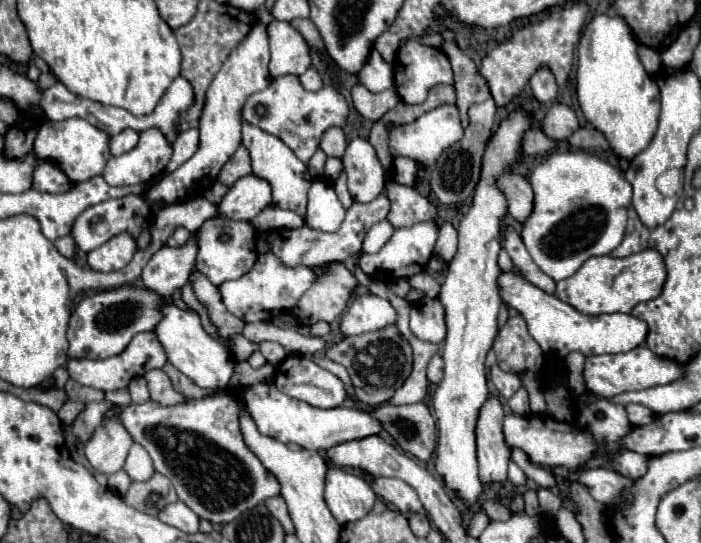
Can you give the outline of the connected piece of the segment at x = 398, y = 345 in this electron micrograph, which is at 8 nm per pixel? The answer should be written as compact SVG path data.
M388 325L380 331L372 331L356 337L344 337L340 343L328 347L326 357L348 369L356 399L368 407L388 403L394 397L394 393L404 385L404 381L412 371L410 343L400 335L396 325Z

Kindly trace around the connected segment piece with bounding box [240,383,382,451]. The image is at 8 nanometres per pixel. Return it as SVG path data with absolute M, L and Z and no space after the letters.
M256 383L256 385L244 387L244 389L240 389L240 395L246 403L248 415L254 419L254 423L262 435L274 437L282 443L296 443L304 449L326 451L328 447L334 447L336 443L362 439L362 437L376 435L382 431L380 423L376 423L376 419L372 419L362 409L356 409L356 407L316 409L304 401L298 401L298 399L284 395L272 383Z

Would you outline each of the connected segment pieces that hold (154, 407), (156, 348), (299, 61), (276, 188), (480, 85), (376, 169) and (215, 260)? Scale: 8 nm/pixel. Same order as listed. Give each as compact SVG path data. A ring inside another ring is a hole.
M230 393L206 395L202 399L178 405L160 405L152 399L146 403L130 403L120 407L116 419L132 435L134 443L140 443L148 451L156 471L170 479L178 493L178 499L186 503L200 519L224 525L240 517L244 511L256 507L264 499L280 495L280 481L260 463L260 459L244 443L240 431L240 405Z
M148 331L148 333L134 335L132 341L128 343L128 347L120 355L114 355L108 359L70 359L68 373L80 385L88 385L88 387L102 389L102 391L112 391L112 389L126 387L130 383L130 379L144 375L150 369L160 369L164 363L166 363L164 351L162 351L156 335Z
M272 21L268 25L270 39L270 75L274 79L284 75L300 77L310 67L310 49L304 37L290 25L282 21Z
M242 119L242 145L250 151L252 157L252 173L268 179L272 187L272 203L280 209L290 209L300 217L306 215L306 193L312 185L312 175L308 173L306 163L302 163L278 137L250 125Z
M444 29L440 35L444 39L440 49L446 53L446 57L452 65L452 71L454 71L454 87L456 87L456 95L458 95L456 105L460 107L460 117L466 119L470 105L482 103L484 99L488 99L490 91L488 91L484 77L478 73L474 61L458 49L454 31Z
M352 139L342 157L348 189L354 201L368 203L384 191L384 171L374 147L366 139Z
M206 219L194 235L198 239L196 269L202 271L214 285L220 285L228 279L238 279L250 271L252 263L256 261L256 229L248 221Z

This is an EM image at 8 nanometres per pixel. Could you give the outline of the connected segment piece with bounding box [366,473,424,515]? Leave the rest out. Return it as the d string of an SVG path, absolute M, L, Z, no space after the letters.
M366 473L370 487L374 489L374 493L384 499L386 503L392 503L398 507L400 513L408 515L408 513L424 513L424 507L416 495L416 491L404 483L402 479L392 479L392 477L374 477L370 473Z

